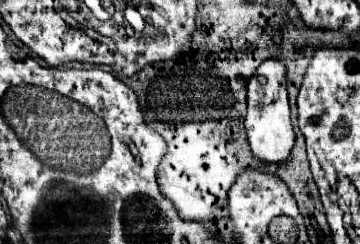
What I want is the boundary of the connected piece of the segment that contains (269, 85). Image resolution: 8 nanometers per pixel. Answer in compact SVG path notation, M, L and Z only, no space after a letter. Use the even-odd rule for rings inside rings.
M280 59L264 61L256 75L248 83L248 115L246 115L246 131L252 153L260 161L284 161L292 147L294 147L294 129L290 121L290 107L288 107L288 91L286 91L286 67Z

